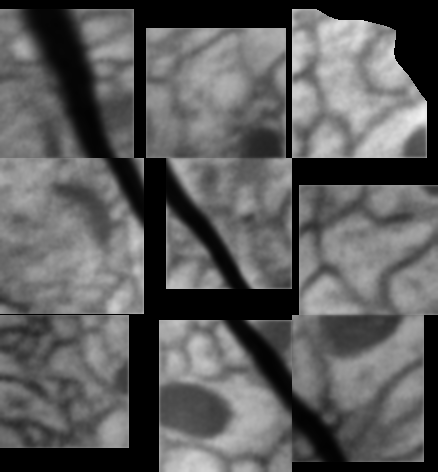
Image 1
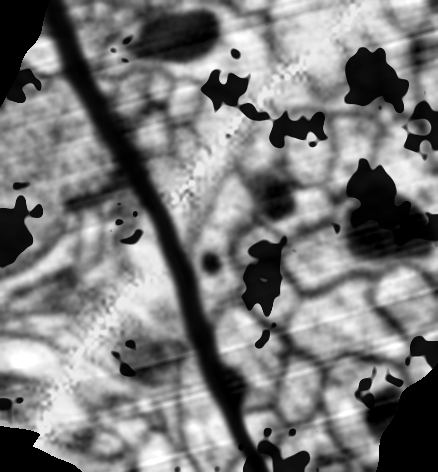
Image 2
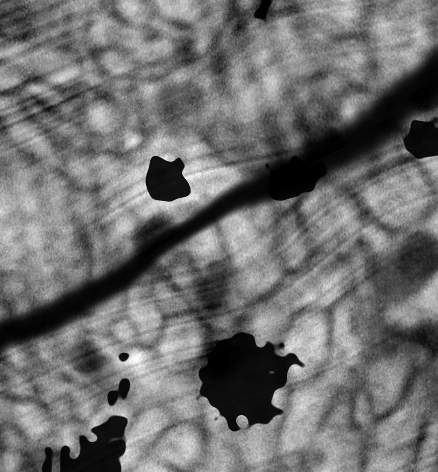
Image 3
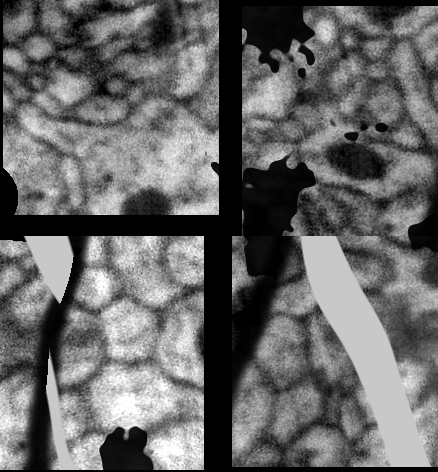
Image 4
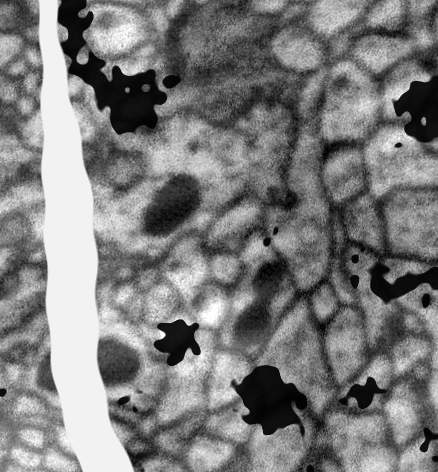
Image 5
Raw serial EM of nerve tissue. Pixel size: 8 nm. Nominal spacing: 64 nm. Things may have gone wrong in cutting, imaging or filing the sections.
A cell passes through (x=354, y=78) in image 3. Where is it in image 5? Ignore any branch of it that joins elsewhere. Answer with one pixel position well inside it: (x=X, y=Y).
(x=391, y=16)

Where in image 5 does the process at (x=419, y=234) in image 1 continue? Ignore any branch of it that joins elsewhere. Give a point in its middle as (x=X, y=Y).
(x=395, y=158)

